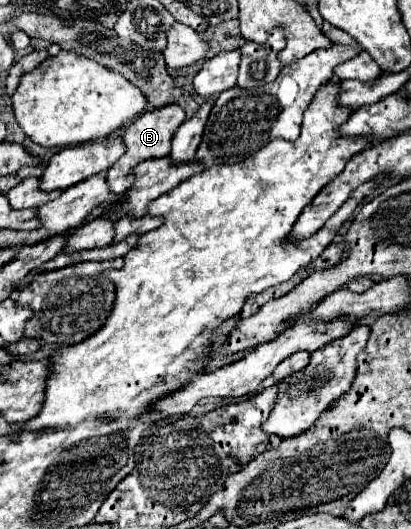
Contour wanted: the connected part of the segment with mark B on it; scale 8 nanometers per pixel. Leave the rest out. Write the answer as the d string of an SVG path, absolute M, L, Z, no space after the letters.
M164 106L164 108L152 108L152 112L144 112L142 116L138 116L122 134L122 140L124 140L124 146L126 146L126 152L124 156L120 156L120 160L108 170L106 174L106 182L110 186L110 190L116 194L116 196L122 196L128 188L130 188L130 170L134 166L138 166L140 162L144 160L150 160L150 158L164 158L170 154L170 140L174 136L174 132L178 130L178 126L184 122L184 110L180 106Z

